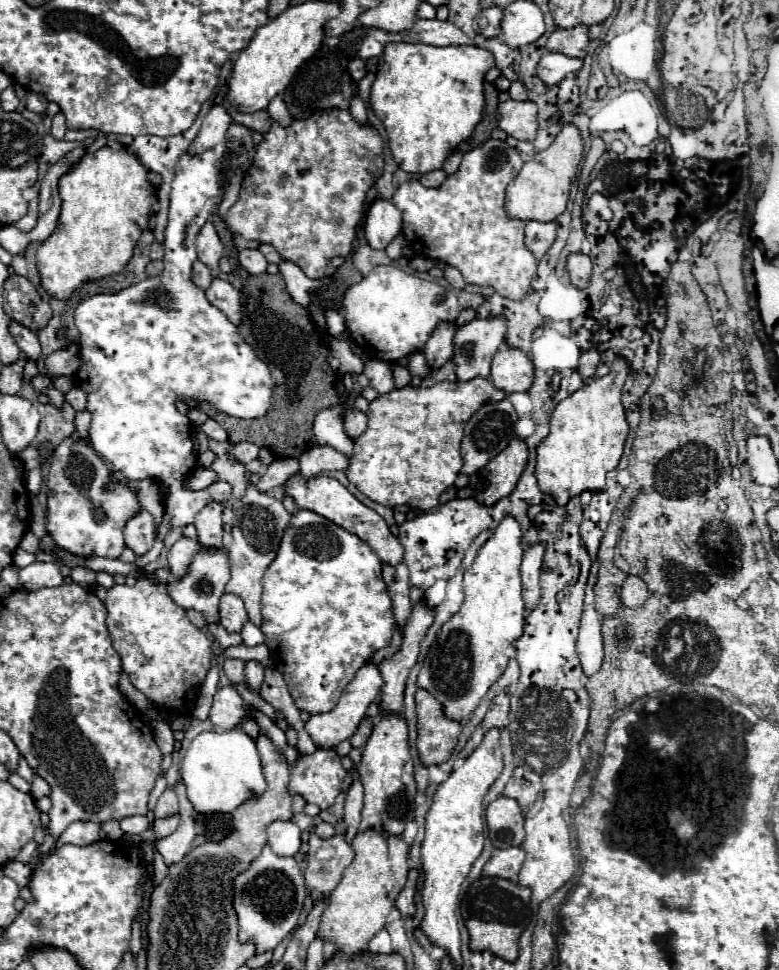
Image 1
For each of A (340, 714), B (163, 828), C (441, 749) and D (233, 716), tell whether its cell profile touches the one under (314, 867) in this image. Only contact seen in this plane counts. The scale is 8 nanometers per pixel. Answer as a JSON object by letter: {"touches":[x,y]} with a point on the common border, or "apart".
{"A":"apart","B":"apart","C":"apart","D":"apart"}

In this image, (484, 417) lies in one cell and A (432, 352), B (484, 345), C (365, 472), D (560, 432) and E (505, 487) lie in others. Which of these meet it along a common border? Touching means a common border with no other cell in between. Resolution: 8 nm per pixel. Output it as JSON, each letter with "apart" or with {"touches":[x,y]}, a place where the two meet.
{"A":"apart","B":"apart","C":{"touches":[465,424]},"D":"apart","E":{"touches":[493,456]}}

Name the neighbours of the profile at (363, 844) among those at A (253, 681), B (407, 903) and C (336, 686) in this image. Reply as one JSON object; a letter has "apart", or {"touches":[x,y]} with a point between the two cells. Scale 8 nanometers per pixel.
{"A":"apart","B":{"touches":[401,889]},"C":"apart"}

